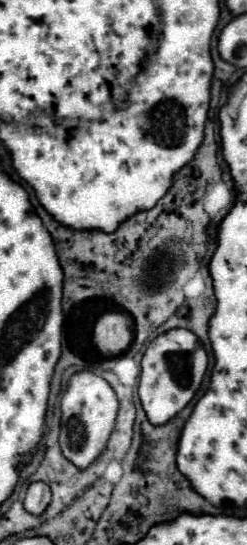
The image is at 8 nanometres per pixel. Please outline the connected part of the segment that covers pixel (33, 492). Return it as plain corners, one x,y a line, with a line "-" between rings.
35,481
29,485
27,489
27,497
25,497
25,509
33,515
39,515
45,511
45,507
51,501
51,489
47,483
43,481

